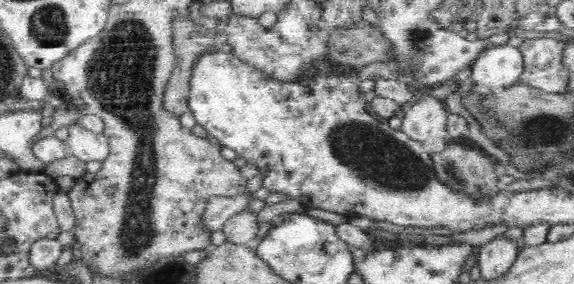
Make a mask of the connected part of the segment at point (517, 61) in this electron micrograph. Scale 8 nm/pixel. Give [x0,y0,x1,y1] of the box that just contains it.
[471,42,524,91]

